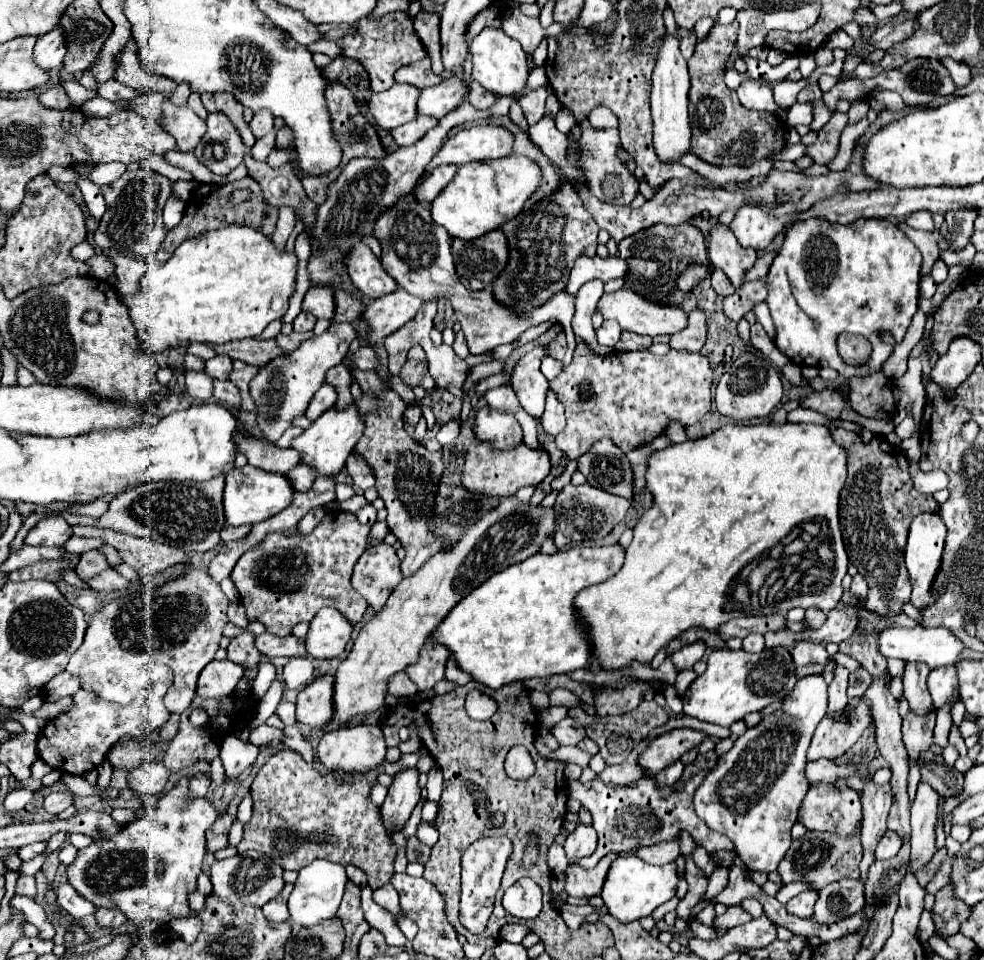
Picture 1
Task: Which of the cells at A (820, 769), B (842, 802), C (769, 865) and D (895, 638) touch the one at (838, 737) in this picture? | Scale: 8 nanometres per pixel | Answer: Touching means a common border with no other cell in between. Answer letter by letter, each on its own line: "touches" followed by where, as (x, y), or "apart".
A: touches (821, 758)
B: apart
C: touches (812, 736)
D: apart

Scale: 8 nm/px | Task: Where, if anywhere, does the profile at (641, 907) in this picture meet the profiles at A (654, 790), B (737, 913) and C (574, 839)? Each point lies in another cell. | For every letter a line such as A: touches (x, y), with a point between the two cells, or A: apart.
A: touches (626, 854)
B: apart
C: apart

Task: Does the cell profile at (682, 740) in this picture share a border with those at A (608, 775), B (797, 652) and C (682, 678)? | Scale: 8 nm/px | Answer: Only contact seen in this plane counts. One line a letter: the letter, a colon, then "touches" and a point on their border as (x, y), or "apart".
A: touches (638, 762)
B: apart
C: apart

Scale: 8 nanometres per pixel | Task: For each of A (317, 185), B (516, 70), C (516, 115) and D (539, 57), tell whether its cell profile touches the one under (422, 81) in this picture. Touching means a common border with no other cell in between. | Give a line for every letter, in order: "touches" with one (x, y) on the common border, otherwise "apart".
A: apart
B: apart
C: apart
D: apart

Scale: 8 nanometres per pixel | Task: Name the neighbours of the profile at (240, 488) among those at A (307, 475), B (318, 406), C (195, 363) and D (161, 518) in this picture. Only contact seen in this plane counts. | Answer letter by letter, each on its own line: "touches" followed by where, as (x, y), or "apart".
A: touches (289, 482)
B: apart
C: apart
D: touches (222, 500)

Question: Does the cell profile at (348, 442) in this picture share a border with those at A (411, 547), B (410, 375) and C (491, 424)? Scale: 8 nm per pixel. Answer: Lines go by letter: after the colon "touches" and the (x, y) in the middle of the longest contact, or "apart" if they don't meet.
A: touches (360, 436)
B: apart
C: apart

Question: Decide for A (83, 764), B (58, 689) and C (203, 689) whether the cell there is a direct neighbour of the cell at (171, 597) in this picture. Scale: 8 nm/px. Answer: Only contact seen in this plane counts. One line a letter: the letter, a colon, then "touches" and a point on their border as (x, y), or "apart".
A: touches (100, 696)
B: touches (75, 676)
C: touches (201, 673)

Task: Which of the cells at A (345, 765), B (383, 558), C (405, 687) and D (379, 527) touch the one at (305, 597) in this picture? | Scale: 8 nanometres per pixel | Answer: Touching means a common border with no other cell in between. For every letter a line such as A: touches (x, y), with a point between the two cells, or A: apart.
A: apart
B: touches (351, 577)
C: apart
D: touches (370, 536)

